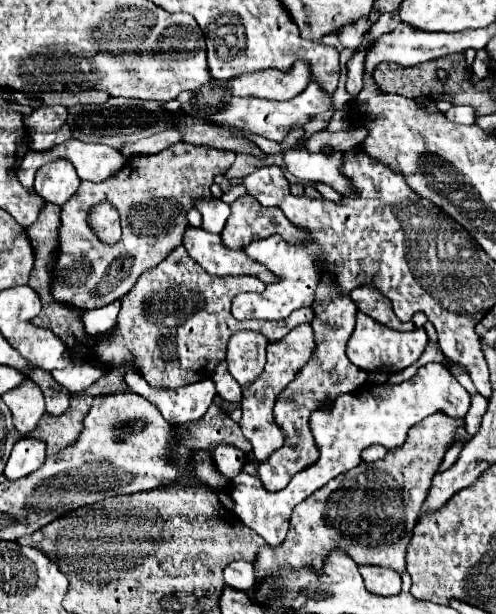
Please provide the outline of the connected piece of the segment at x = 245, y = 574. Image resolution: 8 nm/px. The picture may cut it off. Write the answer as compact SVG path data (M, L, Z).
M231 562L225 568L225 584L237 590L251 590L255 580L253 580L253 566L247 562Z

